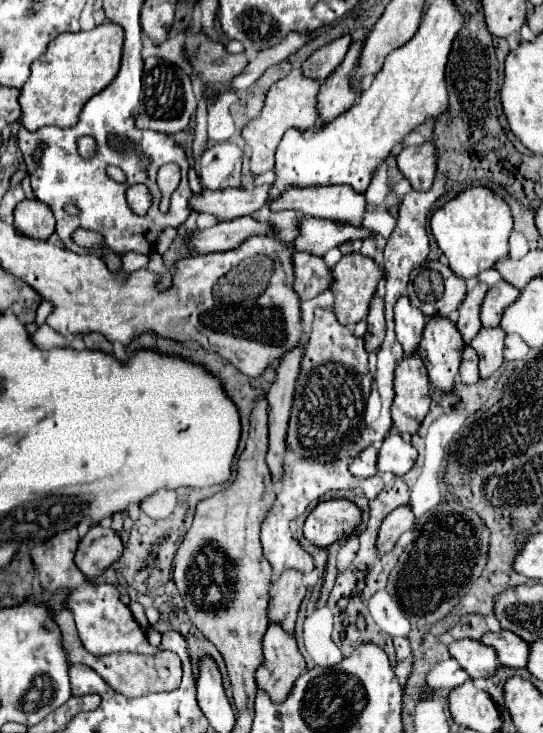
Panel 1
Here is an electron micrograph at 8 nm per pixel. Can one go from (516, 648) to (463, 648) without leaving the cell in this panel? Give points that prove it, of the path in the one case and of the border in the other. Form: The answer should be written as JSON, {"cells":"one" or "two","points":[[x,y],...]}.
{"cells":"two","points":[[479,640],[484,645],[487,645],[488,647],[492,647],[492,649],[494,649],[499,661],[499,666]]}

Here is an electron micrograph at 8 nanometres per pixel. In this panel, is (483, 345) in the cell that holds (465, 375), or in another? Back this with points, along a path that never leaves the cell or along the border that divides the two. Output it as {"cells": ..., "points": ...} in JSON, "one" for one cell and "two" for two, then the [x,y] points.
{"cells":"two","points":[[469,345],[479,355],[479,372],[481,378]]}

